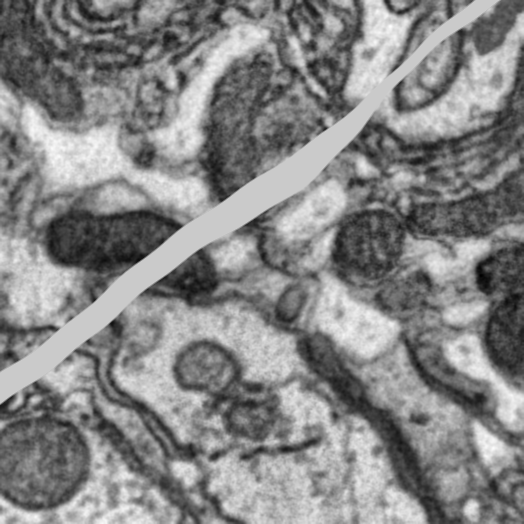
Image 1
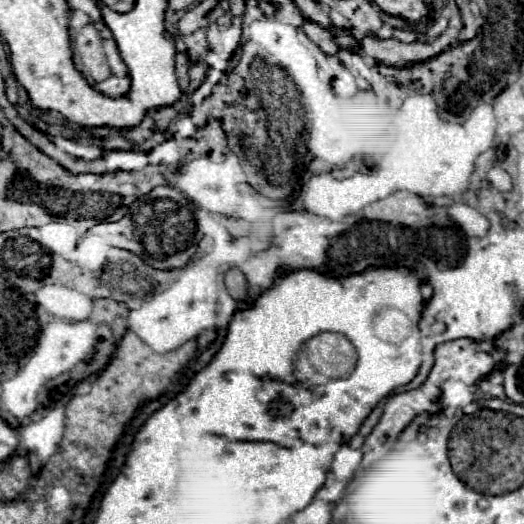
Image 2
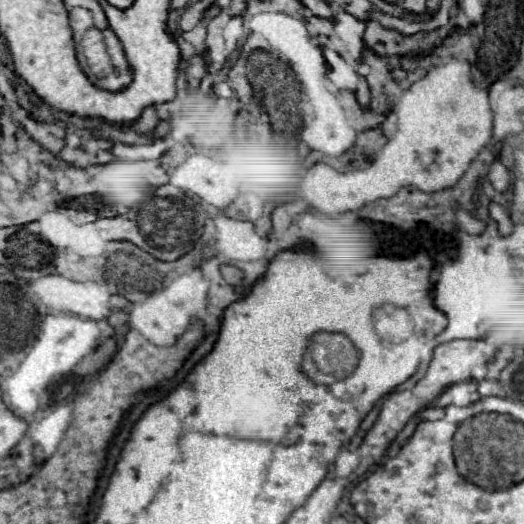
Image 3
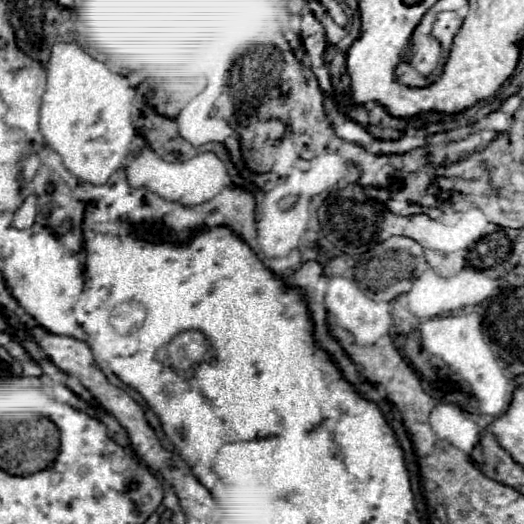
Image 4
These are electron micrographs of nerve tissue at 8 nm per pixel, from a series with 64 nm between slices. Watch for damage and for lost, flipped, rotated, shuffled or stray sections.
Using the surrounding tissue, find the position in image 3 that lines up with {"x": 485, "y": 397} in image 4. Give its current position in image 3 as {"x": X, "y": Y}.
{"x": 34, "y": 390}

